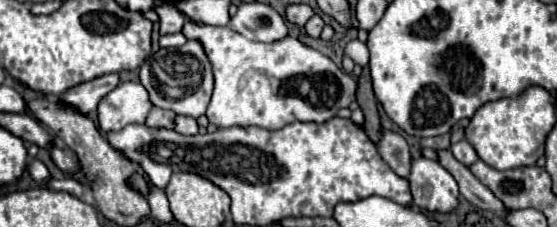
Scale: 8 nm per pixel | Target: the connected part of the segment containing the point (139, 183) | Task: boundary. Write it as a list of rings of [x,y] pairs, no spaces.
[[[133,172],[133,176],[127,180],[127,186],[129,188],[133,188],[133,190],[137,190],[139,194],[143,194],[143,196],[149,196],[149,192],[151,192],[151,186],[149,186],[149,182],[145,180],[145,176],[143,174],[139,174],[139,172]]]

